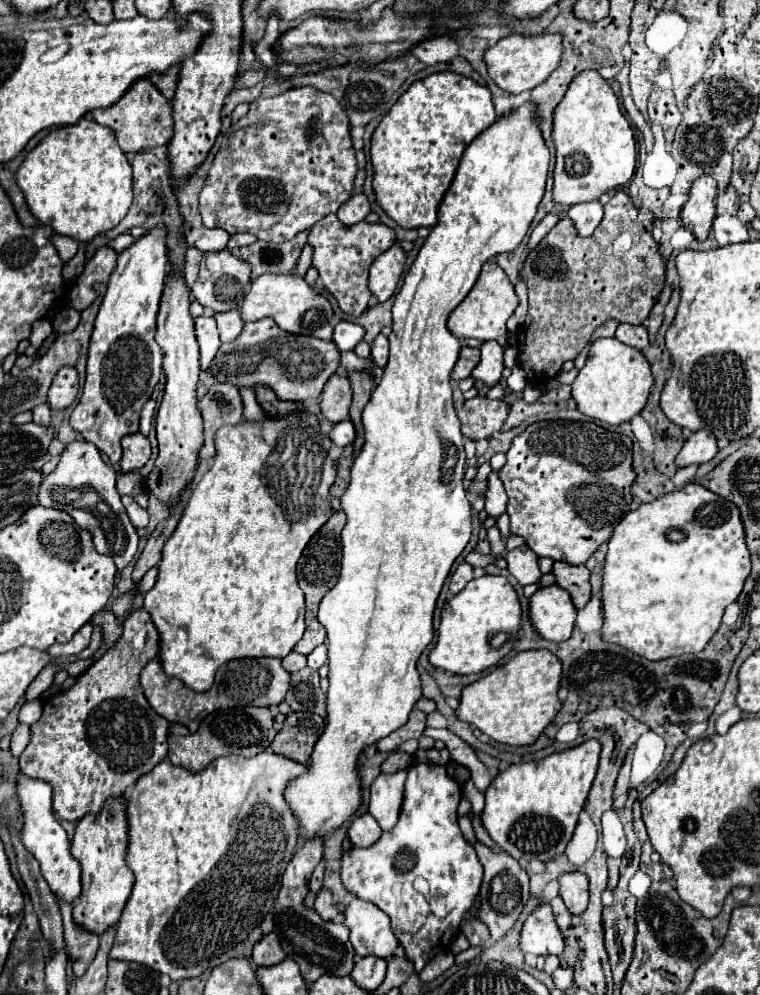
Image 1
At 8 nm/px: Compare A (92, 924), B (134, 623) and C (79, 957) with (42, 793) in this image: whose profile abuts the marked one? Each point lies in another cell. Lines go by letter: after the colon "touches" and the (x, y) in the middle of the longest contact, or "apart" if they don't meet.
A: touches (80, 872)
B: touches (48, 783)
C: touches (64, 900)

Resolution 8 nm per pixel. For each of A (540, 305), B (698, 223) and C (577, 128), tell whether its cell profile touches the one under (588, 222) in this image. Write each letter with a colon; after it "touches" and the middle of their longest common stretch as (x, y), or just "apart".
A: touches (592, 232)
B: apart
C: touches (582, 202)

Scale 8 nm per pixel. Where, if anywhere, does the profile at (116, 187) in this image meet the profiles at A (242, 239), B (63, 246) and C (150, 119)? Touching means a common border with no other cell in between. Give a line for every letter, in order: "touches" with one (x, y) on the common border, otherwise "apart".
A: apart
B: touches (66, 236)
C: touches (112, 133)

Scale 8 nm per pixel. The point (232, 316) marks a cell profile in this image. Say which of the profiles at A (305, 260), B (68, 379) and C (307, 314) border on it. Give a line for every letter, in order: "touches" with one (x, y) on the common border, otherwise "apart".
A: apart
B: apart
C: touches (240, 315)

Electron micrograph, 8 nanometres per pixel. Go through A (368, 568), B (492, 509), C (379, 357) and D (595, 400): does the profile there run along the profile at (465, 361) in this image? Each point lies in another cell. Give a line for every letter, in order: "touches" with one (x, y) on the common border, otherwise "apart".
A: touches (455, 361)
B: apart
C: apart
D: apart

